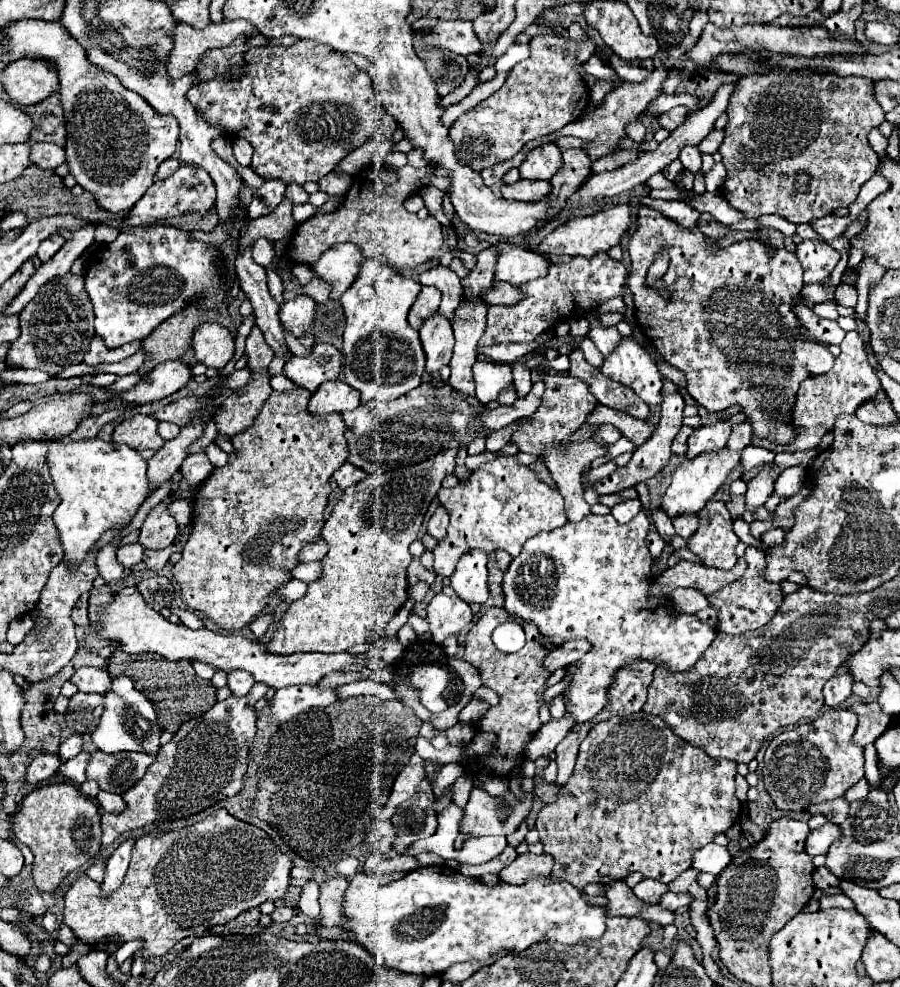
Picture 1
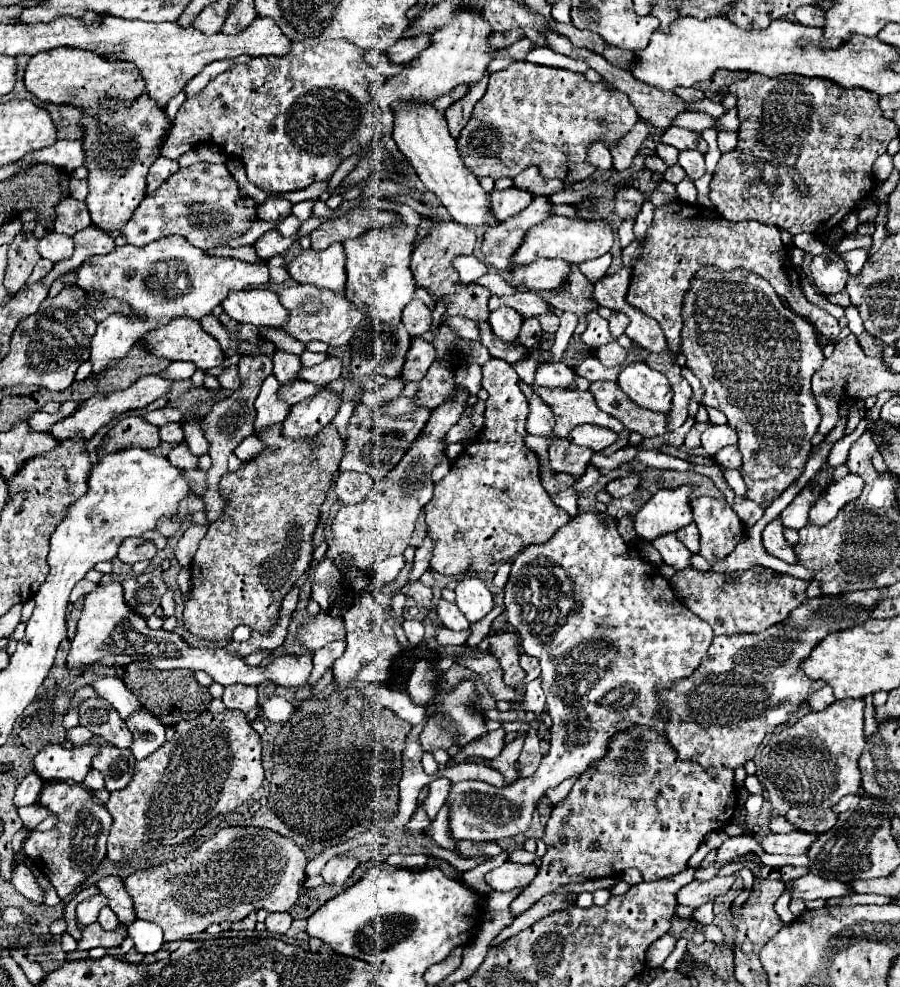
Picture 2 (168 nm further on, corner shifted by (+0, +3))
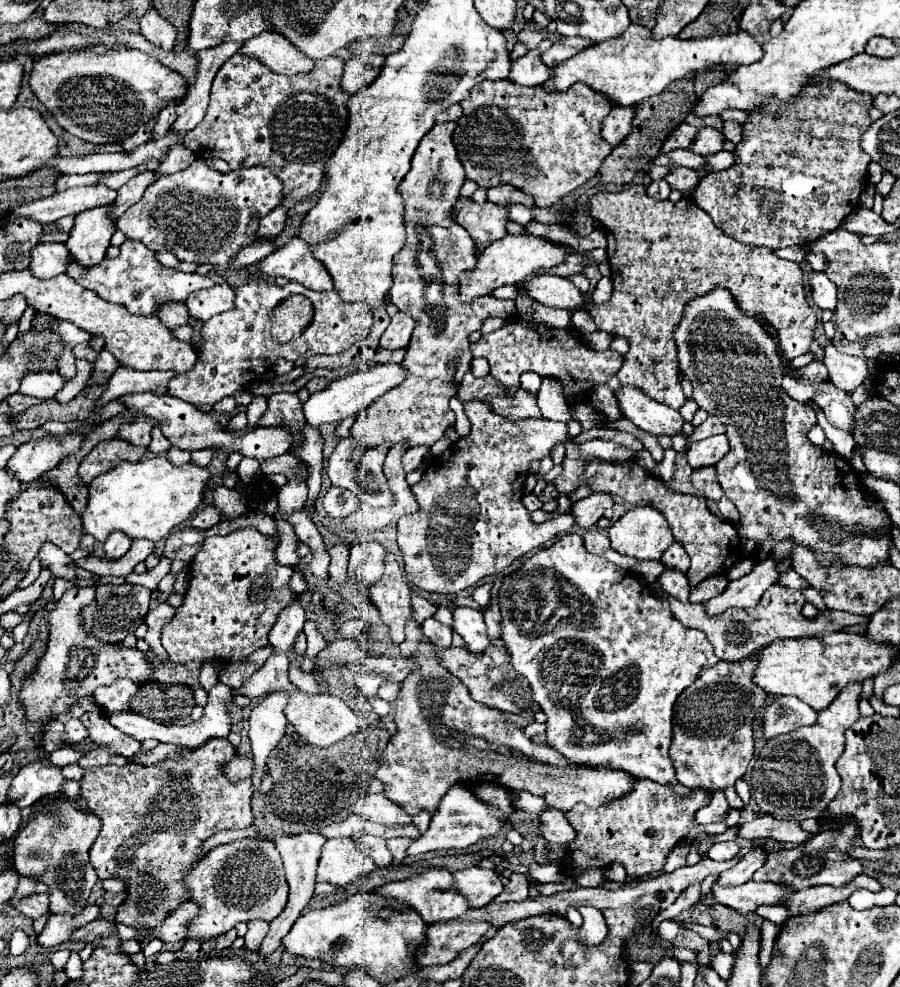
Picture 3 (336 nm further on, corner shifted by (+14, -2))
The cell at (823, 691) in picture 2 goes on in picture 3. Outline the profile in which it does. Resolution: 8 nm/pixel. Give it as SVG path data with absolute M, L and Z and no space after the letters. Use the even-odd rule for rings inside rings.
M776 696L762 710L762 738L770 740L788 734L800 726L810 726L816 720L816 710L796 696Z

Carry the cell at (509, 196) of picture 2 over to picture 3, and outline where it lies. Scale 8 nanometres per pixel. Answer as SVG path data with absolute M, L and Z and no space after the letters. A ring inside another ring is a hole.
M466 202L458 214L456 222L464 226L472 240L476 242L476 248L486 248L494 240L500 240L506 236L506 218L508 208L500 208L498 204L476 204Z

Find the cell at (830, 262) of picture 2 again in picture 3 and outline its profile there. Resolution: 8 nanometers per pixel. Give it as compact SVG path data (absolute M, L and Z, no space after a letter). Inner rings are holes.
M814 272L810 278L812 284L812 298L814 302L824 308L824 310L834 310L836 308L836 284L828 280L824 272Z

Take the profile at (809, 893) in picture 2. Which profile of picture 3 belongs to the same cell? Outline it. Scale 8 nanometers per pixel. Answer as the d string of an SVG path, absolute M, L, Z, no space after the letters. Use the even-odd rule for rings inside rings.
M748 880L738 886L722 886L720 882L714 882L710 892L718 904L724 904L738 914L748 914L762 904L778 904L784 896L790 896L794 888L776 888L772 882Z

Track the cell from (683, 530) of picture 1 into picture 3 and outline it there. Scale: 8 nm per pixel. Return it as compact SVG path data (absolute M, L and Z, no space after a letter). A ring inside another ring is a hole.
M674 542L674 544L664 552L660 564L662 564L664 568L668 568L668 570L680 570L680 572L686 574L686 572L688 572L688 566L690 566L690 560L688 560L688 554L684 552L682 544L676 544L676 542Z

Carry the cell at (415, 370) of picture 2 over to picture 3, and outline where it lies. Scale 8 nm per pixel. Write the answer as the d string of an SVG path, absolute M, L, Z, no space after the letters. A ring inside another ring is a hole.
M384 364L384 366L374 366L368 370L358 370L346 378L338 378L324 392L310 396L310 400L304 404L306 420L314 428L318 428L322 424L340 424L344 418L348 418L348 416L364 410L368 404L372 404L372 400L376 400L376 396L382 396L384 392L388 392L390 388L400 384L404 380L404 376L406 376L406 372L400 364Z

